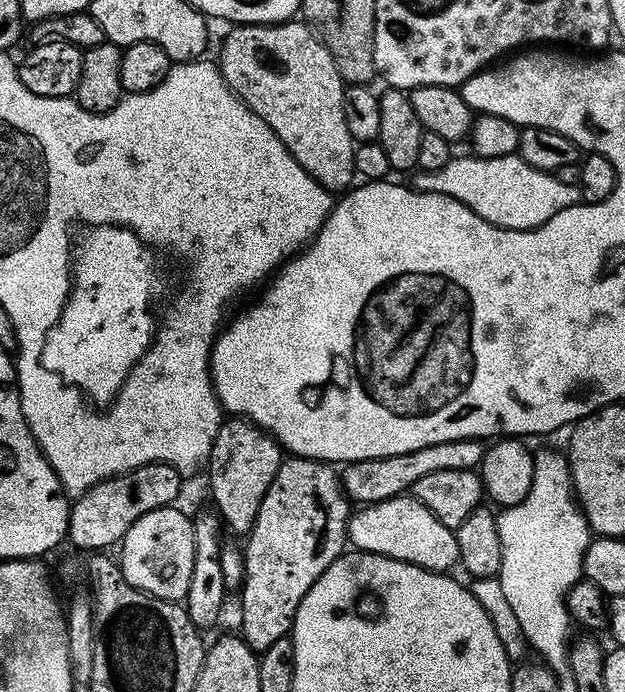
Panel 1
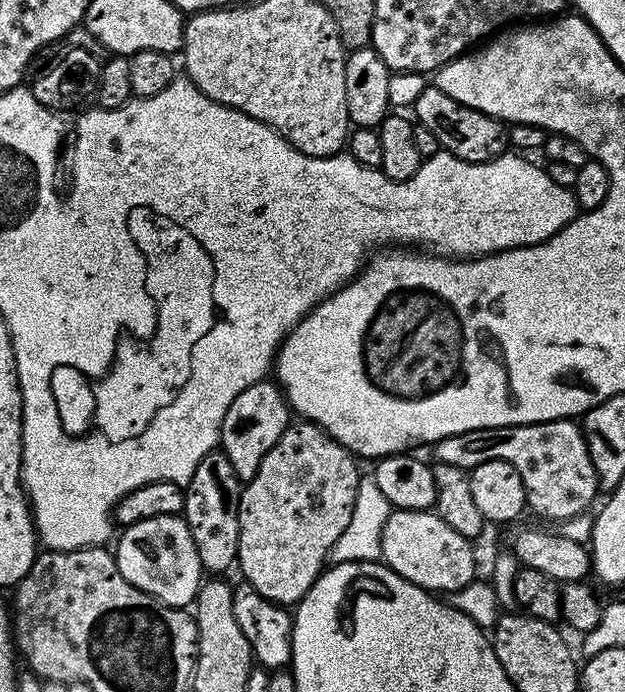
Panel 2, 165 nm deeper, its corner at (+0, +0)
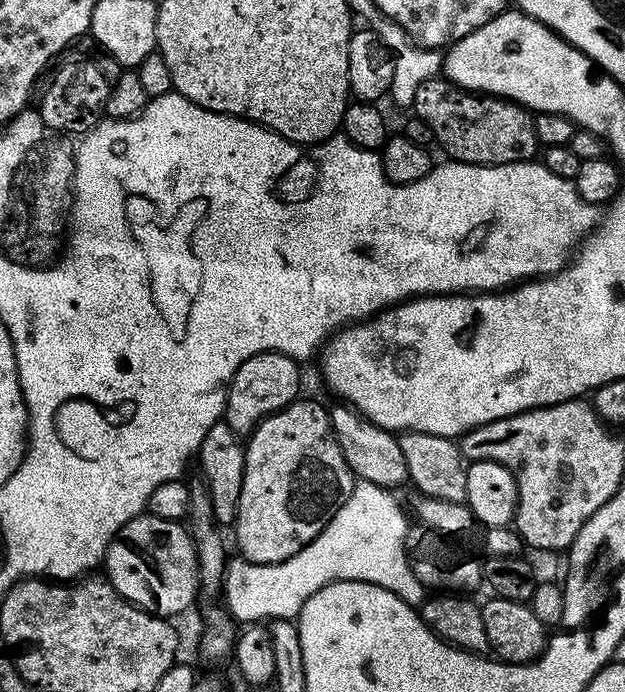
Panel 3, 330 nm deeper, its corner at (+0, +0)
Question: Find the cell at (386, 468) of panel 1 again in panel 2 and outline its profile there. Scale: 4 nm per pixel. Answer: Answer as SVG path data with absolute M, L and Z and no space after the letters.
M575 419L466 430L462 434L450 434L437 440L434 451L439 463L465 470L477 468L482 462L491 460L510 462L522 478L527 507L548 520L563 522L587 513L598 493L596 471L594 462L590 462L584 429Z

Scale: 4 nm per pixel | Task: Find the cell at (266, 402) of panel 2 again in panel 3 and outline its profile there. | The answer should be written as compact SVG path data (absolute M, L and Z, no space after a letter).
M263 352L246 358L228 384L228 396L224 400L223 423L230 426L242 438L247 437L270 414L291 404L301 395L301 365L281 352Z

